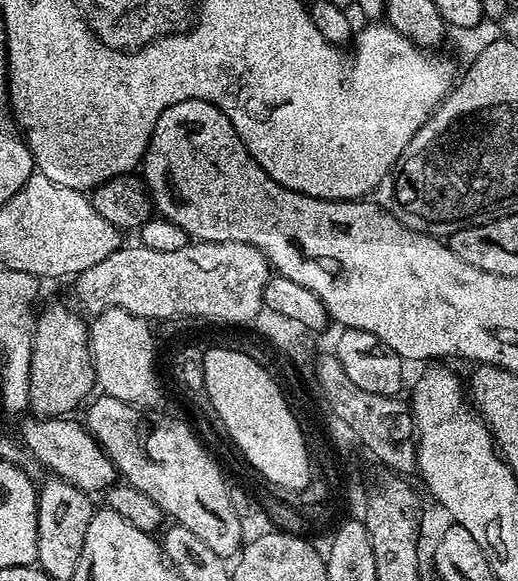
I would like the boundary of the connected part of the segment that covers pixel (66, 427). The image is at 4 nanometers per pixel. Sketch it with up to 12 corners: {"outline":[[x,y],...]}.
{"outline":[[29,416],[25,443],[50,475],[86,492],[118,481],[93,433]]}

